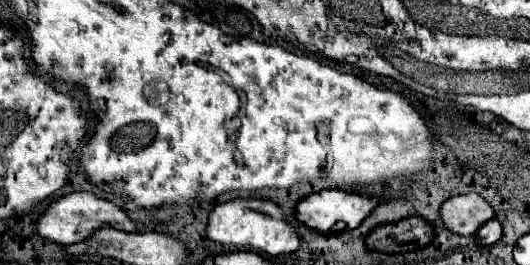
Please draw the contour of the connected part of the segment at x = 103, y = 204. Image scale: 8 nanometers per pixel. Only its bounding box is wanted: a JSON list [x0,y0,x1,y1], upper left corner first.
[38,193,138,245]

